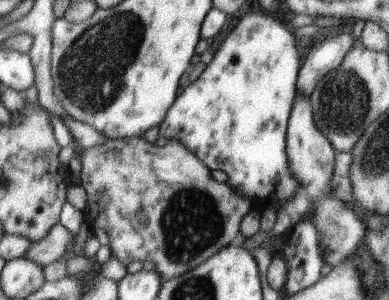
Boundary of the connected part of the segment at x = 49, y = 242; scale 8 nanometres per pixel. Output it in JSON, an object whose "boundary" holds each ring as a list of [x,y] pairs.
{"boundary":[[[55,224],[42,241],[35,242],[26,257],[43,268],[60,259],[67,252],[73,234],[62,224]]]}

